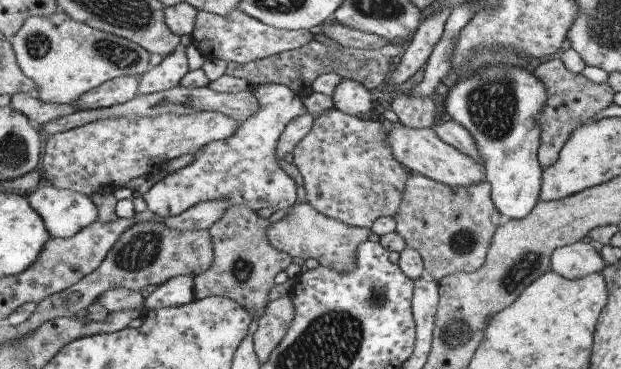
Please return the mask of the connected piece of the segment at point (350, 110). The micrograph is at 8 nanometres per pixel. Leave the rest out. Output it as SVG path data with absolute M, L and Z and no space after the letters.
M343 79L330 96L332 107L346 115L363 116L371 110L371 101L375 93L368 91L358 82Z

